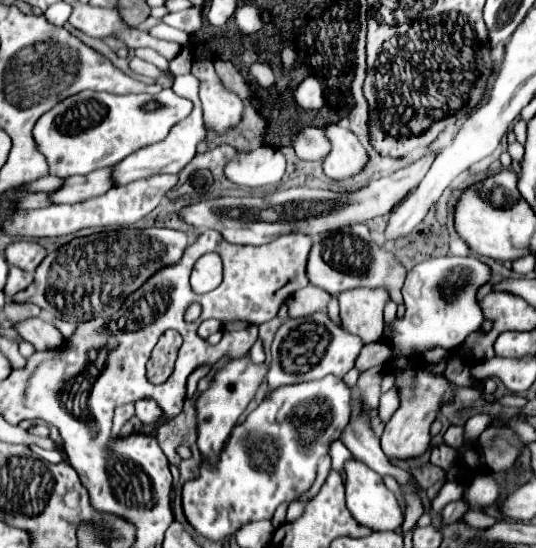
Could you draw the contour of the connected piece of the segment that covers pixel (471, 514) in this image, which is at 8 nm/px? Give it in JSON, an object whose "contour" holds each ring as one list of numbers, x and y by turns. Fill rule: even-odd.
{"contour":[[470,509,464,516,464,522,469,526,478,528,479,530,487,529,505,519,497,519,487,515,479,510]]}

